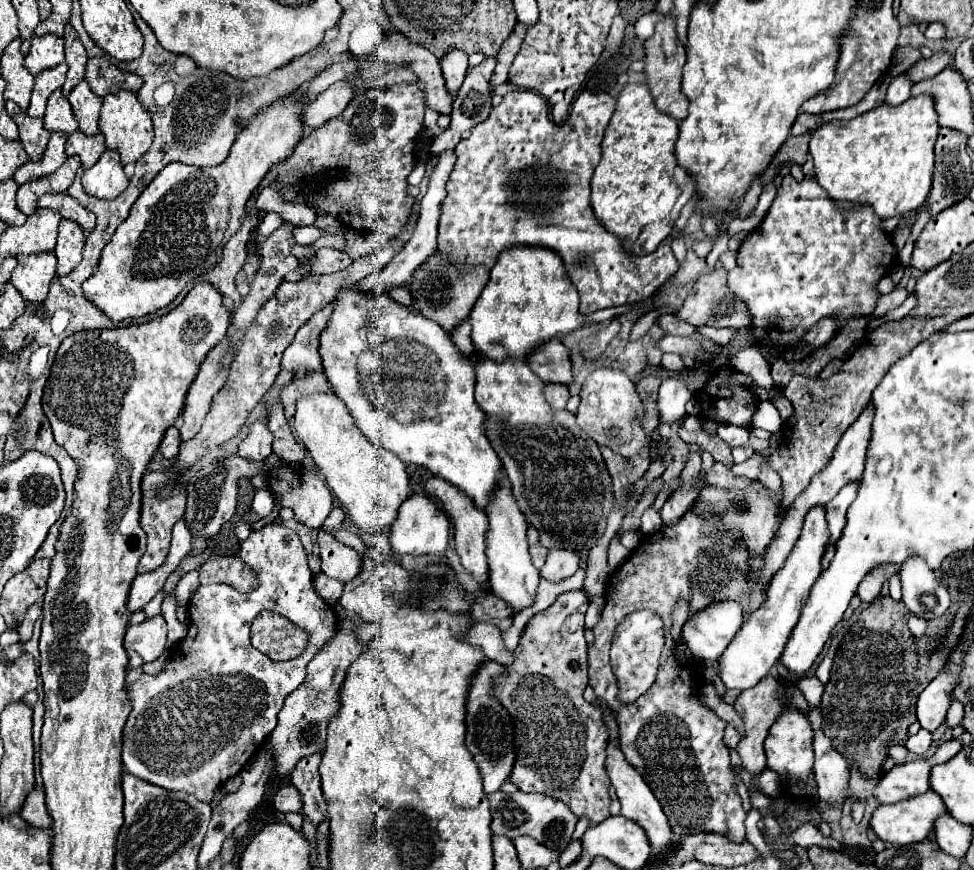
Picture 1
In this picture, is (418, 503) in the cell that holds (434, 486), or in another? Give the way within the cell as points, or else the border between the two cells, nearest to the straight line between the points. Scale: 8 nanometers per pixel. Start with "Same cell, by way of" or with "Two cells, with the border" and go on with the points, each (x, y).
Two cells, with the border (422, 491), (433, 500), (436, 500), (450, 518), (452, 541)

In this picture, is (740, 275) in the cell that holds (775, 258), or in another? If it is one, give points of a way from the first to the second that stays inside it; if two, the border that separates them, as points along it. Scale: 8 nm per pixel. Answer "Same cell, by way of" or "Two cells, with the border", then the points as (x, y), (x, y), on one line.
Same cell, by way of (759, 269)

